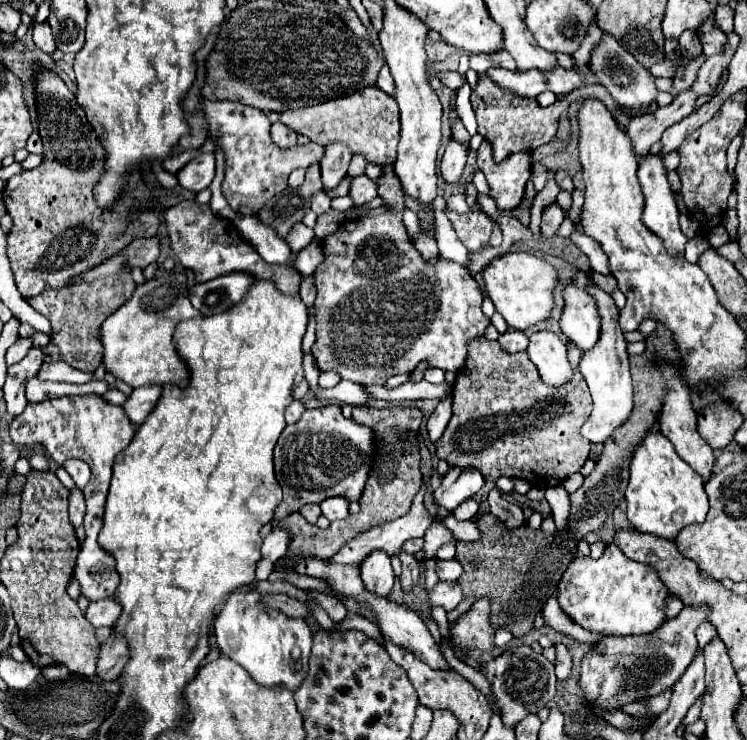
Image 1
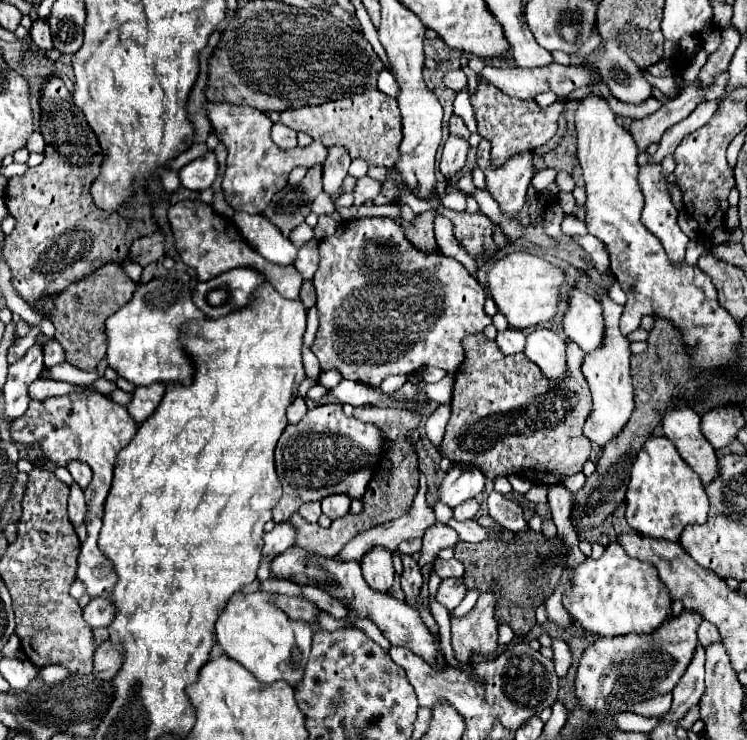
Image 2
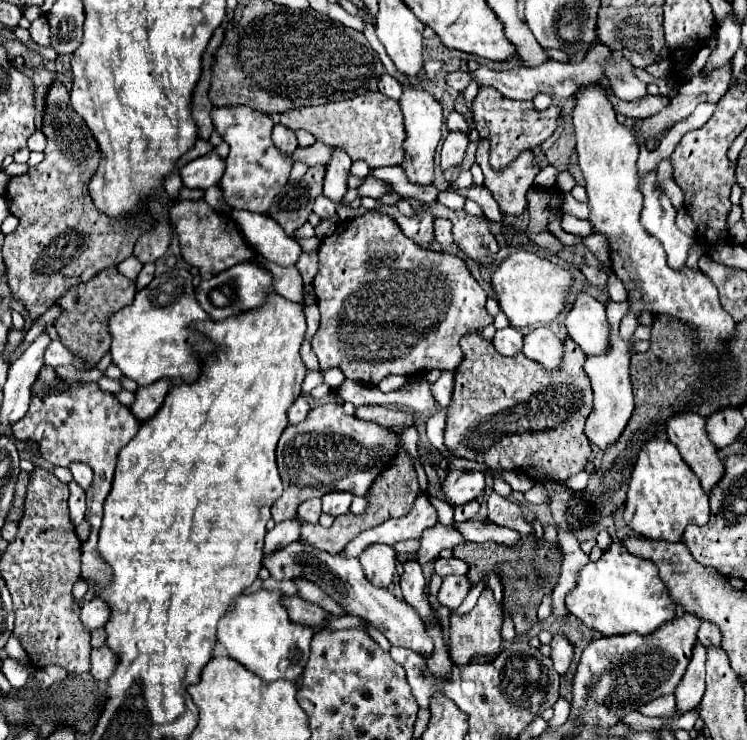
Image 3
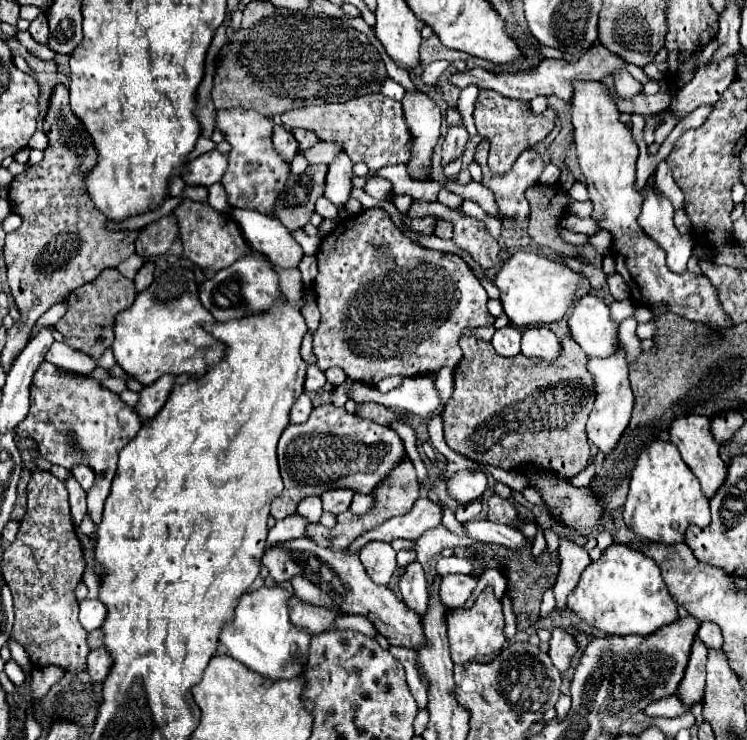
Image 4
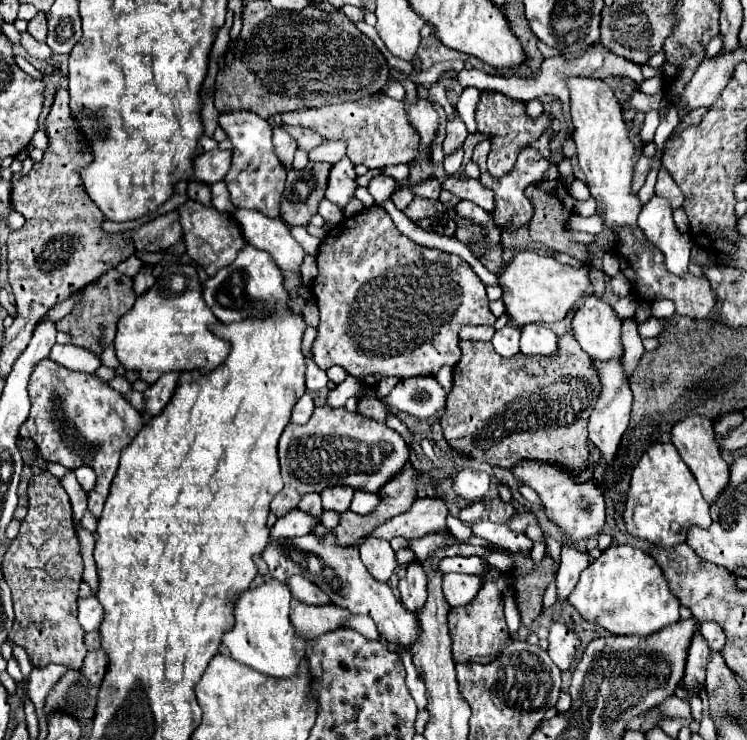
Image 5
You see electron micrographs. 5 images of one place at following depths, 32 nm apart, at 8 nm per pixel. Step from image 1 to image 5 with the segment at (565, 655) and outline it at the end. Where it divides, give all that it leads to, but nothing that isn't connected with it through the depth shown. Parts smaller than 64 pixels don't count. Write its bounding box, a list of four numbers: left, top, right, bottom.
[548,622,580,672]

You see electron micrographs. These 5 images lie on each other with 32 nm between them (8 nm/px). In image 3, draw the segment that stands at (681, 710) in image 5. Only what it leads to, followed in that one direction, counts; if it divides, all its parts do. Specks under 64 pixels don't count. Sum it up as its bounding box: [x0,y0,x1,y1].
[636,694,674,718]

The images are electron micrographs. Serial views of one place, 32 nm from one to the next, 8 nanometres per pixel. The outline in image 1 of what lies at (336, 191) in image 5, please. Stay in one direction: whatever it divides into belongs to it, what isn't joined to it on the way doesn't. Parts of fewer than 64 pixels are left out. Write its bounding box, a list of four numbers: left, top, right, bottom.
[320,144,352,188]

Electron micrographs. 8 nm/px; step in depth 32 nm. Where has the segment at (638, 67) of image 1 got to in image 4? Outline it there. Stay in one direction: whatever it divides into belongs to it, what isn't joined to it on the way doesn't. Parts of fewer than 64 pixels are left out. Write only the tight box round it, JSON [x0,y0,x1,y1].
[612,68,644,98]

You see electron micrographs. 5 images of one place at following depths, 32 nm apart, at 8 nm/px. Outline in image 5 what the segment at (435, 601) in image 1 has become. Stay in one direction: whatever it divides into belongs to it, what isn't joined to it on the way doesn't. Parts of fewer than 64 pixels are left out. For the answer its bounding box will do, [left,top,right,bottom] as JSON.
[442,574,480,608]

